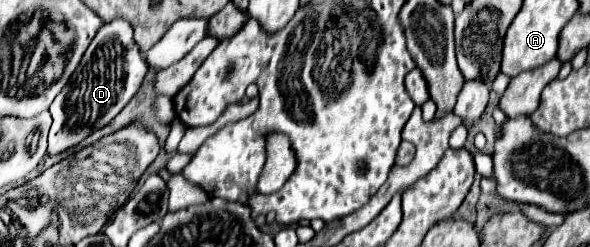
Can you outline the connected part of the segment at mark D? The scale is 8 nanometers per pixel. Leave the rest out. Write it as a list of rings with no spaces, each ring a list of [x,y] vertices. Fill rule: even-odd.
[[[121,17],[103,23],[69,83],[51,103],[49,111],[53,115],[53,125],[49,131],[49,155],[57,155],[81,143],[93,131],[107,125],[137,93],[147,71],[149,65],[145,63],[145,57],[133,41],[131,25]]]

